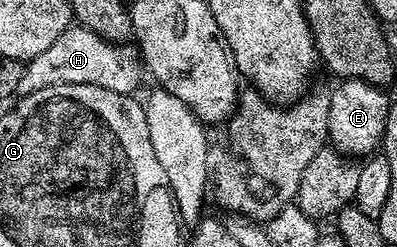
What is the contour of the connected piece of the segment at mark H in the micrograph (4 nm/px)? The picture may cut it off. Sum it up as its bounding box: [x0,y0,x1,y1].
[17,24,143,94]

